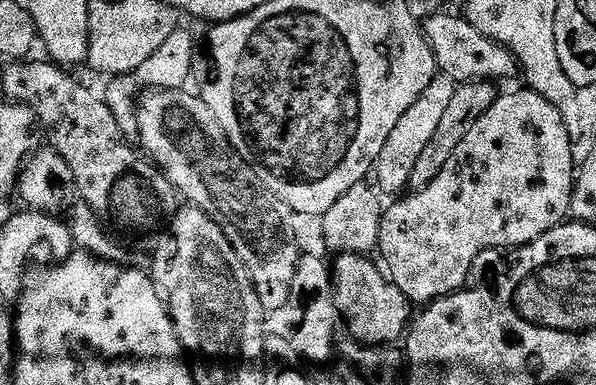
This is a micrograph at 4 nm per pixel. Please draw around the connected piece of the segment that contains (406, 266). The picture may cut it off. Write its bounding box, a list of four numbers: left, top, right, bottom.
[377,87,576,307]

